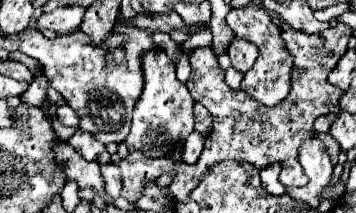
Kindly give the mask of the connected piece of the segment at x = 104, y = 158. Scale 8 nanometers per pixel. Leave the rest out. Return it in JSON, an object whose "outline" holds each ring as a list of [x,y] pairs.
{"outline":[[[76,132],[70,140],[68,140],[86,160],[98,162],[98,164],[108,164],[110,162],[110,154],[106,150],[104,144],[100,144],[92,134],[88,132]]]}

